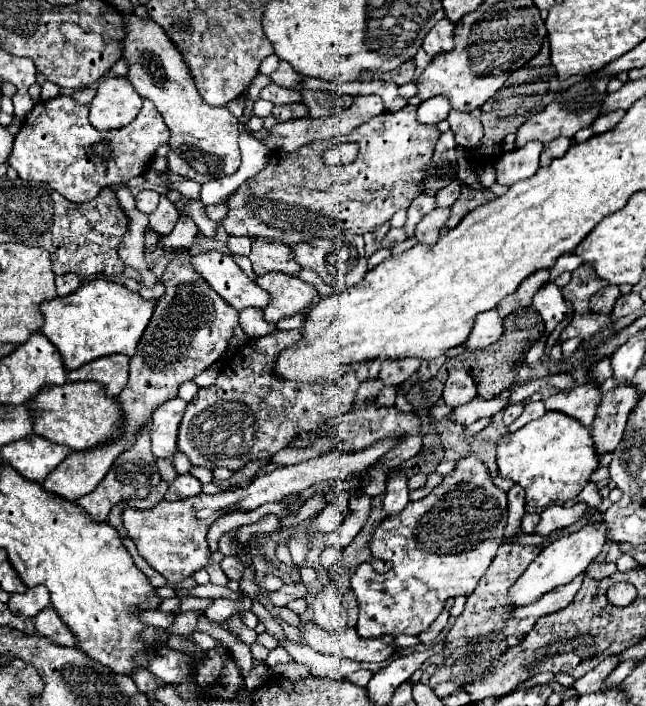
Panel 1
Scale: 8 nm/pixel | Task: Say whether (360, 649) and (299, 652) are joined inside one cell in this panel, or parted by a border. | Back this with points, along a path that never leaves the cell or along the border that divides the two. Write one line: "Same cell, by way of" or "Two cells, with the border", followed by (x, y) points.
Two cells, with the border (304, 643), (316, 652), (339, 654), (344, 656), (344, 658), (361, 663)

